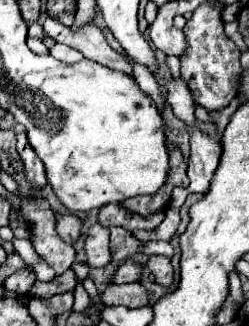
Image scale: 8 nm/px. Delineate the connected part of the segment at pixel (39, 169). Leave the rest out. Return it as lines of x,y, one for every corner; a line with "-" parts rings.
26,132
18,134
18,154
26,166
26,176
28,180
34,184
34,188
42,188
46,184
46,170
44,170
44,162
40,162
40,158
36,156
34,148
30,146

